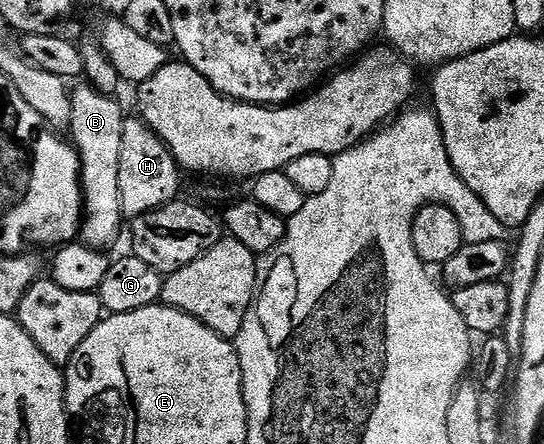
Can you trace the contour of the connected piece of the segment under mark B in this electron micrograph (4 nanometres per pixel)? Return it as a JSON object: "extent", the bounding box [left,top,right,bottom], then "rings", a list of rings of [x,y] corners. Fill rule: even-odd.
{"extent":[69,85,125,252],"rings":[[[82,85],[71,91],[71,126],[69,139],[79,153],[79,178],[83,180],[85,222],[81,241],[87,247],[106,252],[125,231],[121,209],[121,133],[125,112],[118,98],[101,93],[95,87]]]}

